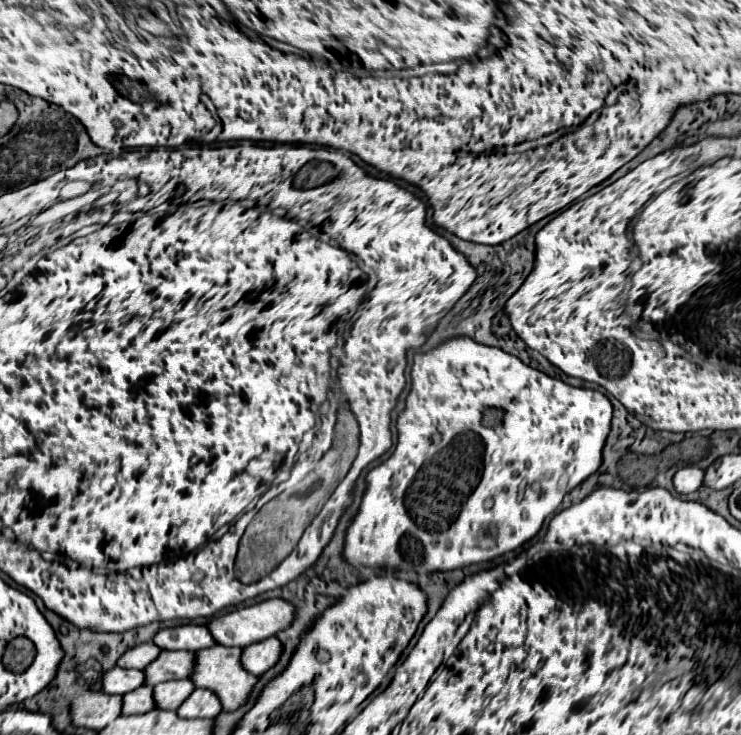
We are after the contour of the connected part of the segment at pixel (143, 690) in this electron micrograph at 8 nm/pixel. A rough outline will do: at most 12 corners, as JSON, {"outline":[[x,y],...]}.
{"outline":[[151,686],[123,696],[123,714],[155,710]]}

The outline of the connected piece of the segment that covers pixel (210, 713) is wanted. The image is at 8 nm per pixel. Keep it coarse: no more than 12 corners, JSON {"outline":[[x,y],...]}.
{"outline":[[195,688],[179,706],[181,718],[217,718],[221,700]]}

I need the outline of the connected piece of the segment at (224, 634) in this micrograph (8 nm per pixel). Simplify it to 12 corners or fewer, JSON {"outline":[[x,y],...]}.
{"outline":[[269,598],[213,618],[217,644],[247,648],[287,630],[289,600]]}

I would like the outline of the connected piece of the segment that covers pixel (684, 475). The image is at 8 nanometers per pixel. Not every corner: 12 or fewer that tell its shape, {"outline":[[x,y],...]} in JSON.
{"outline":[[681,468],[673,484],[677,492],[691,494],[703,486],[705,470]]}

